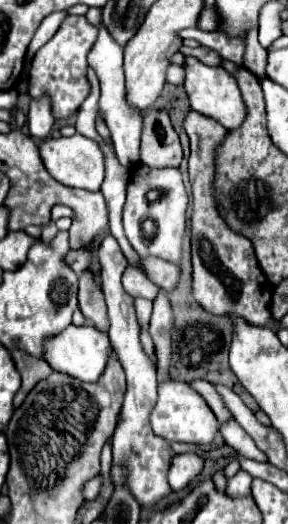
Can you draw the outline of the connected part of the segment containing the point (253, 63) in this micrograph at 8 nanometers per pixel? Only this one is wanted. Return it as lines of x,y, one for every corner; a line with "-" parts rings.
256,27
246,36
244,65
258,77
266,77
267,52
258,40
258,30
259,28

